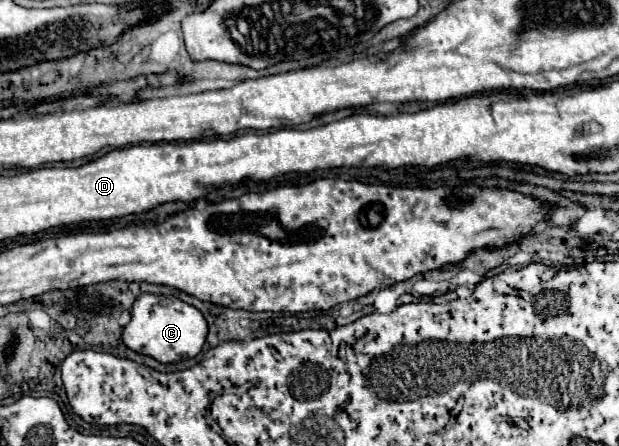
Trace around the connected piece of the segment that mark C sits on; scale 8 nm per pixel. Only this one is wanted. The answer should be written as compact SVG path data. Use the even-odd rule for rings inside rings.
M142 293L134 301L130 315L132 315L132 319L124 327L122 341L132 351L150 355L160 363L176 363L182 357L196 357L206 341L208 325L206 325L206 319L202 317L202 313L196 307L180 301L174 295L166 297L166 295Z

